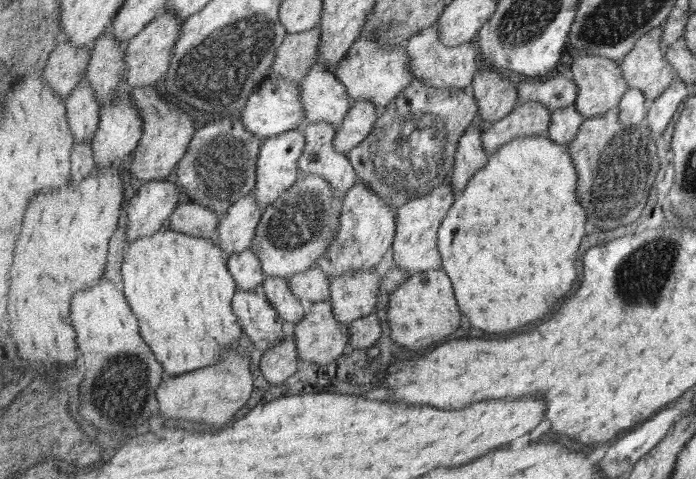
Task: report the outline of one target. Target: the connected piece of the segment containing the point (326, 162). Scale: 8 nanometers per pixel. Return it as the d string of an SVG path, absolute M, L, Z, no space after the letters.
M311 124L305 130L305 152L301 155L299 176L318 175L333 184L333 196L346 194L359 182L351 153L337 152L337 127L329 124Z

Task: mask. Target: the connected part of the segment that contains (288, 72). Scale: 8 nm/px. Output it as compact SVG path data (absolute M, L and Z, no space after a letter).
M319 26L305 32L289 33L277 49L272 72L287 80L302 81L319 62L321 37L323 30Z

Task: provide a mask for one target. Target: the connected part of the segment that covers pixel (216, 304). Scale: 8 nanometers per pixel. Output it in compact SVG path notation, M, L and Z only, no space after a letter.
M165 224L157 234L125 246L121 275L122 284L127 289L125 296L140 321L140 332L169 374L185 374L219 364L227 350L233 352L239 348L244 329L233 308L233 299L239 288L228 268L228 255L216 238L189 236Z

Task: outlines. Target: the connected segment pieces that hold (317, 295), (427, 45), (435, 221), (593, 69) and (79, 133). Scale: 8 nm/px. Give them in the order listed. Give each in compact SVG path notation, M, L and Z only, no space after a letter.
M313 266L307 271L293 275L289 279L289 288L306 305L310 305L330 300L332 281L319 266Z
M434 25L418 32L407 42L409 58L413 60L413 74L429 86L435 88L465 88L470 90L474 78L482 67L480 49L476 40L455 47L445 45L441 40L441 32Z
M450 179L445 180L445 184L439 184L433 192L426 193L425 196L413 196L409 204L397 208L397 232L393 247L394 266L413 274L439 268L441 264L439 256L441 252L438 248L439 231L456 199L456 190Z
M577 55L570 68L574 82L579 86L579 96L576 100L576 109L586 119L597 115L604 115L610 110L620 107L625 93L629 89L628 81L625 80L624 69L621 61L611 60L605 56Z
M85 78L72 92L72 96L66 99L65 104L75 145L92 141L100 126L101 106L91 82Z

